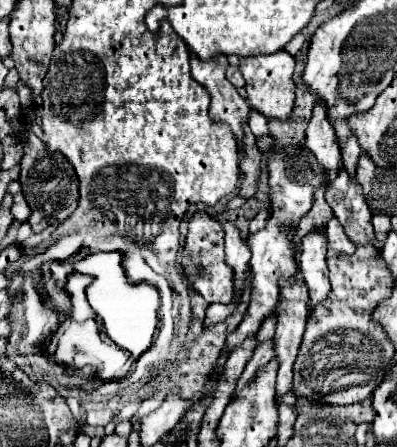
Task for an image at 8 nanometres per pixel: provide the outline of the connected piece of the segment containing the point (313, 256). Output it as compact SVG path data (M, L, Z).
M314 228L302 238L300 248L300 272L306 278L312 306L322 302L328 292L328 268L326 268L326 228Z

